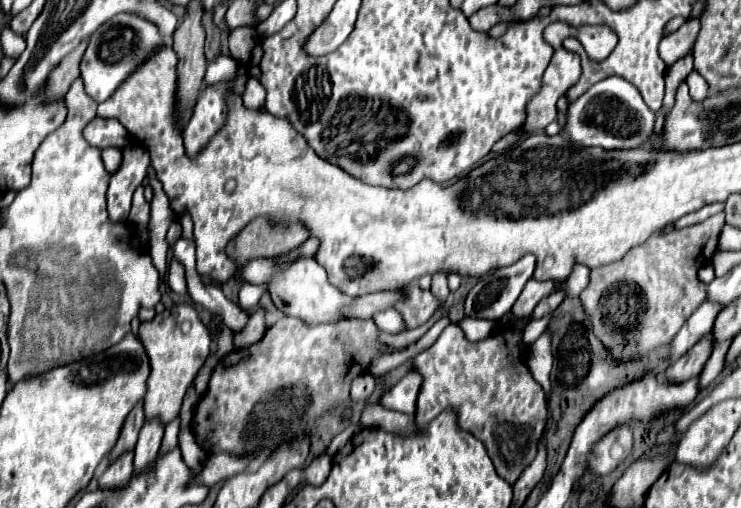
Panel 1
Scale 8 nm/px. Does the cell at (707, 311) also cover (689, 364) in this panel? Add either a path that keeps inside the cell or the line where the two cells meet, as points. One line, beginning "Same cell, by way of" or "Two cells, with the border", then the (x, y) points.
Two cells, with the border (670, 365), (677, 362), (705, 334), (712, 331)

